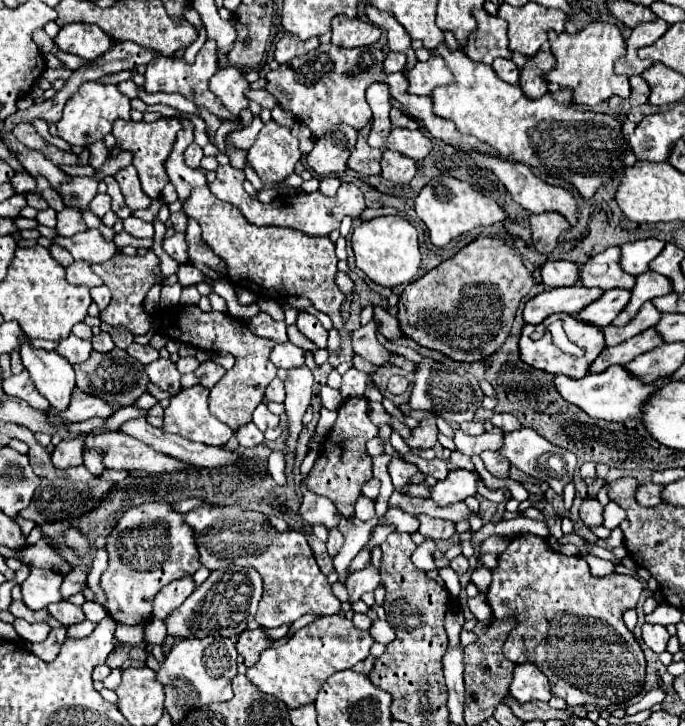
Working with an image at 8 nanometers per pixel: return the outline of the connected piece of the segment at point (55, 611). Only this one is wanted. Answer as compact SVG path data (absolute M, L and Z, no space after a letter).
M66 600L56 602L56 604L50 604L48 610L50 610L50 616L56 618L62 626L72 626L72 624L78 624L78 622L84 620L82 608L80 606L74 606L74 604L66 602Z

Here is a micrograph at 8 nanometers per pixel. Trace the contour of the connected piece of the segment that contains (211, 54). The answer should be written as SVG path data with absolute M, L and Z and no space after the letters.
M206 40L192 64L186 64L184 58L160 58L160 56L156 56L152 62L148 62L146 72L144 72L144 90L146 92L178 92L184 98L192 100L196 106L202 106L208 112L216 114L220 120L226 120L228 110L208 90L208 80L212 74L216 74L216 70L218 70L218 46L214 40Z

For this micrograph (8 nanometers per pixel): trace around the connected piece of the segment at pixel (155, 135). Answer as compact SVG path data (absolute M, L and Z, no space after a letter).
M160 118L156 122L126 122L126 120L116 120L112 134L116 136L116 146L120 150L132 152L132 164L138 170L138 178L142 184L144 194L148 194L152 200L158 200L162 194L162 188L170 182L168 174L164 170L164 162L172 150L172 144L176 140L178 130L182 124L176 118Z

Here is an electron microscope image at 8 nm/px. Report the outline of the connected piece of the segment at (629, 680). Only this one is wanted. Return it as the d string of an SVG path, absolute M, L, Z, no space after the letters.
M534 534L514 536L508 548L498 556L498 566L492 570L492 586L486 600L496 618L502 620L502 606L510 606L516 626L512 628L504 656L514 664L536 664L550 680L552 694L564 698L568 706L598 706L624 704L642 692L646 660L634 634L626 628L622 612L636 606L642 592L642 582L626 574L610 574L594 578L582 556L566 556L554 552L548 542Z

